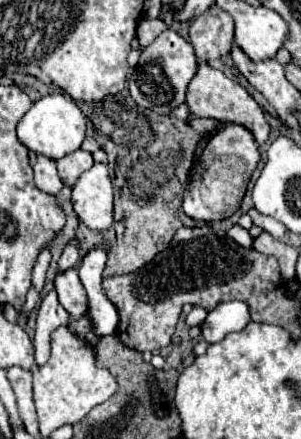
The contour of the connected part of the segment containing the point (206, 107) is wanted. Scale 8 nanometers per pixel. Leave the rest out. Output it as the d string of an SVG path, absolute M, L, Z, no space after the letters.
M198 65L198 73L188 85L186 103L194 117L214 117L220 123L236 123L236 125L246 127L260 145L266 143L270 137L270 125L264 119L262 107L252 99L252 95L242 85L234 83L218 69L212 69L208 65Z

